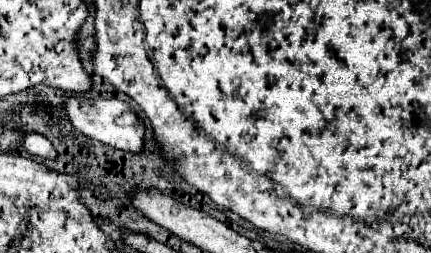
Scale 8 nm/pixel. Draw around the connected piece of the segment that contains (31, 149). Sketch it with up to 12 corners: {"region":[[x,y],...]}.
{"region":[[40,133],[22,139],[26,153],[42,159],[58,157],[54,145]]}

